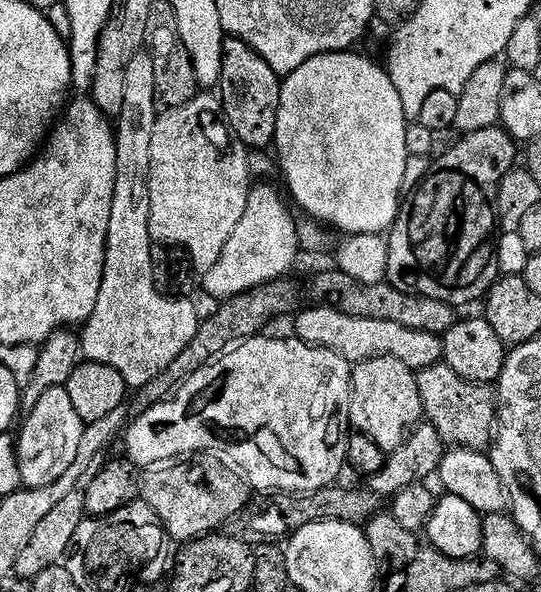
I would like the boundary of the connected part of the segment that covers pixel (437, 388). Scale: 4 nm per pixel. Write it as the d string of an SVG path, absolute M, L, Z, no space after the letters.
M447 362L432 364L430 368L420 369L417 385L421 391L421 407L428 404L443 404L443 416L451 426L452 443L474 450L484 449L485 443L490 443L495 432L495 425L499 420L499 404L495 399L492 387L481 382L464 380Z

